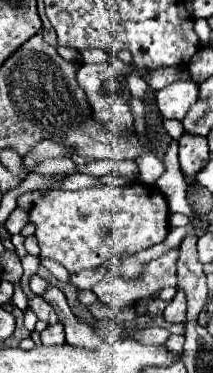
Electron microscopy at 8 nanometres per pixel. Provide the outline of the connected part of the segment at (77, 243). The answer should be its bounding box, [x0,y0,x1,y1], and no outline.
[29,182,169,274]

